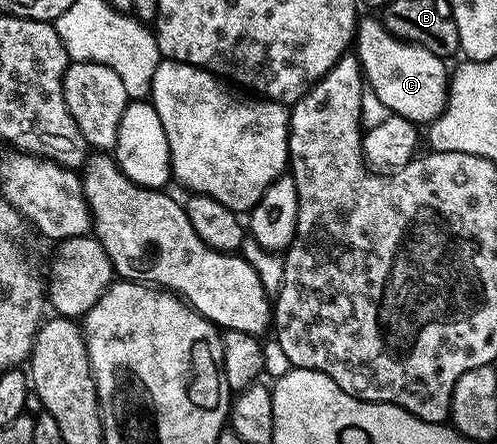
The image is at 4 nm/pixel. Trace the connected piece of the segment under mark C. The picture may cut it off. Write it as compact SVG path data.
M361 17L356 23L356 36L354 39L354 53L360 61L360 73L364 75L367 86L375 92L378 100L386 104L389 115L397 118L405 118L417 124L435 123L436 119L444 113L448 105L448 87L450 85L450 73L446 67L445 59L434 56L421 46L414 46L411 42L403 42L396 38L386 27L379 17Z

